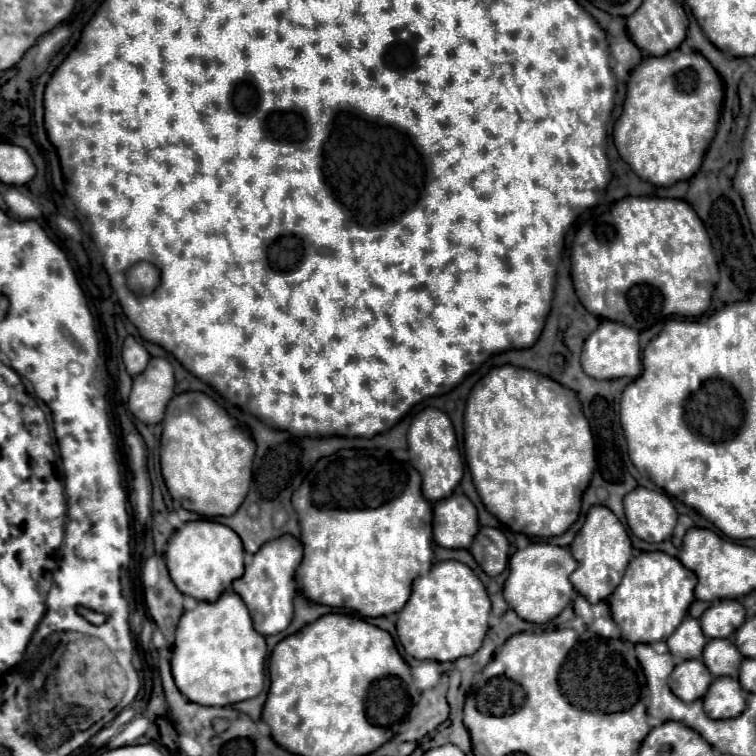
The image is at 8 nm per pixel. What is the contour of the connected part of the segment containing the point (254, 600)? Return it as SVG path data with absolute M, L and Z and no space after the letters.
M279 537L269 543L265 543L255 555L251 565L245 567L245 575L237 581L233 581L233 591L245 601L255 631L261 635L275 635L287 629L293 617L293 597L297 593L295 583L295 569L303 561L303 547L299 545L299 539L295 537Z

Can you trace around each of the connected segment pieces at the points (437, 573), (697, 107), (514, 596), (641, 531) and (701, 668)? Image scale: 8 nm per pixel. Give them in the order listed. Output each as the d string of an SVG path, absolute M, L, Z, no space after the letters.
M439 561L427 575L413 581L411 597L397 613L397 635L405 653L415 659L455 661L481 647L489 613L491 601L479 577L459 561Z
M671 51L663 57L645 57L631 73L627 83L627 99L623 115L613 127L615 147L625 163L643 179L655 187L671 187L679 181L693 177L703 161L703 155L715 137L719 109L723 101L723 83L713 65L697 51L681 53Z
M531 543L511 555L503 597L521 619L531 623L547 623L571 603L573 585L569 575L575 571L575 565L577 561L571 557L569 549L547 543Z
M637 487L625 495L629 529L647 543L661 543L671 537L677 511L665 493Z
M695 659L695 661L683 661L673 669L669 677L669 687L681 701L691 703L707 693L711 681L713 677L709 669L703 665L703 661Z

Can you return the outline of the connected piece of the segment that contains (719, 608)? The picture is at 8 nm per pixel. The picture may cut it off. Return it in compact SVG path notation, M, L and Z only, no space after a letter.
M725 599L711 605L699 619L707 639L729 637L745 621L745 609L735 599Z

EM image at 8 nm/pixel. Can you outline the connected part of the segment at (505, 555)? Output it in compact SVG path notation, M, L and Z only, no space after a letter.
M481 527L473 545L471 545L471 555L479 563L479 567L495 577L507 567L509 559L509 541L499 529L493 527Z

